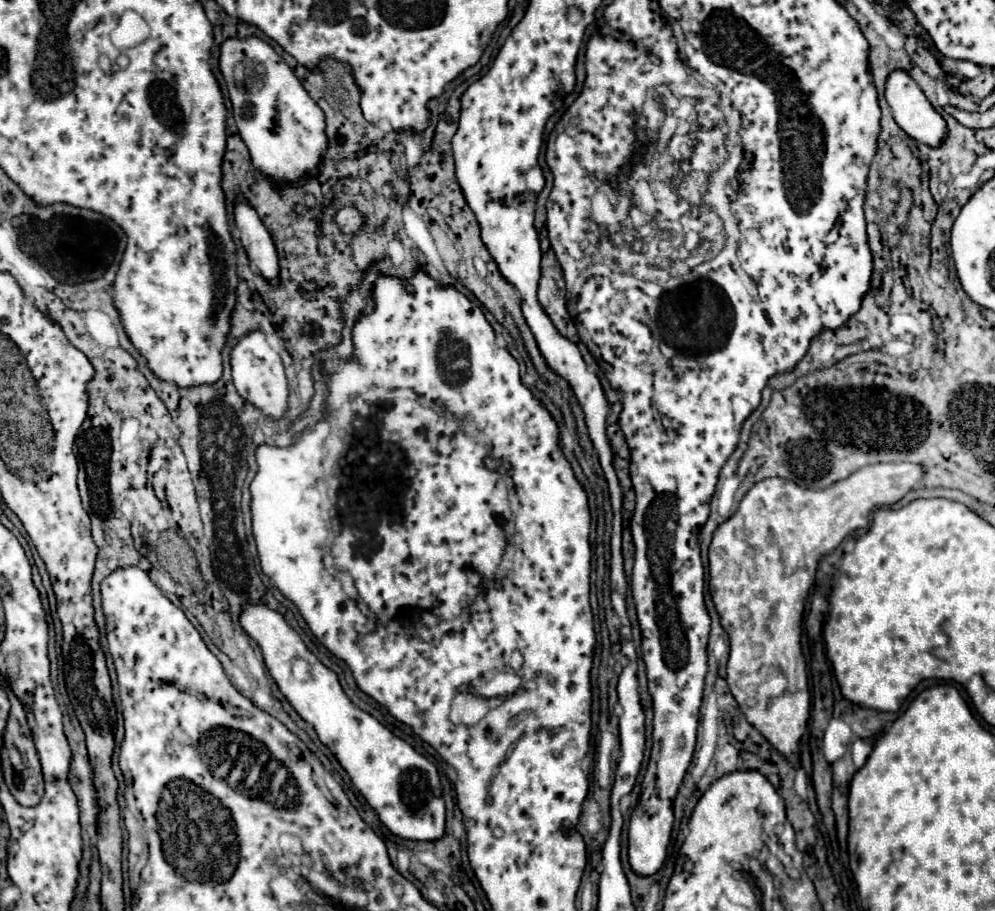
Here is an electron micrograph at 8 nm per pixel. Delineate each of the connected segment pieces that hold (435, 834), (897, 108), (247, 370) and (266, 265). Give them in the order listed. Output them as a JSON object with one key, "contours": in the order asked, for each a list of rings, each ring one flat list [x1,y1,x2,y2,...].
{"contours":[[[245,604,239,622,259,644,265,666,297,714,309,722,319,740,337,756,355,788,379,814,381,822,407,840,437,840,445,832,445,800,437,768,377,718,359,710,343,692,333,670,323,666,287,620,265,604]],[[895,68,891,70,889,78,887,78,887,84,885,84,885,100,893,112,893,118,895,122,915,140,923,142,923,144,929,144,929,146,939,146,941,140,945,138,947,134,947,124,945,120,933,110,933,106,929,104,927,96,923,94,923,90,917,86,917,82,901,68]],[[261,330,247,332,239,338,235,348,231,350,231,372,233,372,233,384,237,392,263,410,271,418,281,418,287,408,287,380,283,372,281,356,267,344,267,338]],[[237,196,235,204,233,204,233,216,235,216,235,224,241,232,241,242,249,256,249,262,253,266,257,266,257,270,267,280,277,284,277,274,279,274,277,252,273,248,273,240,271,240,267,228,263,226,257,210,251,204,245,204,245,200,241,200,241,196]]]}

